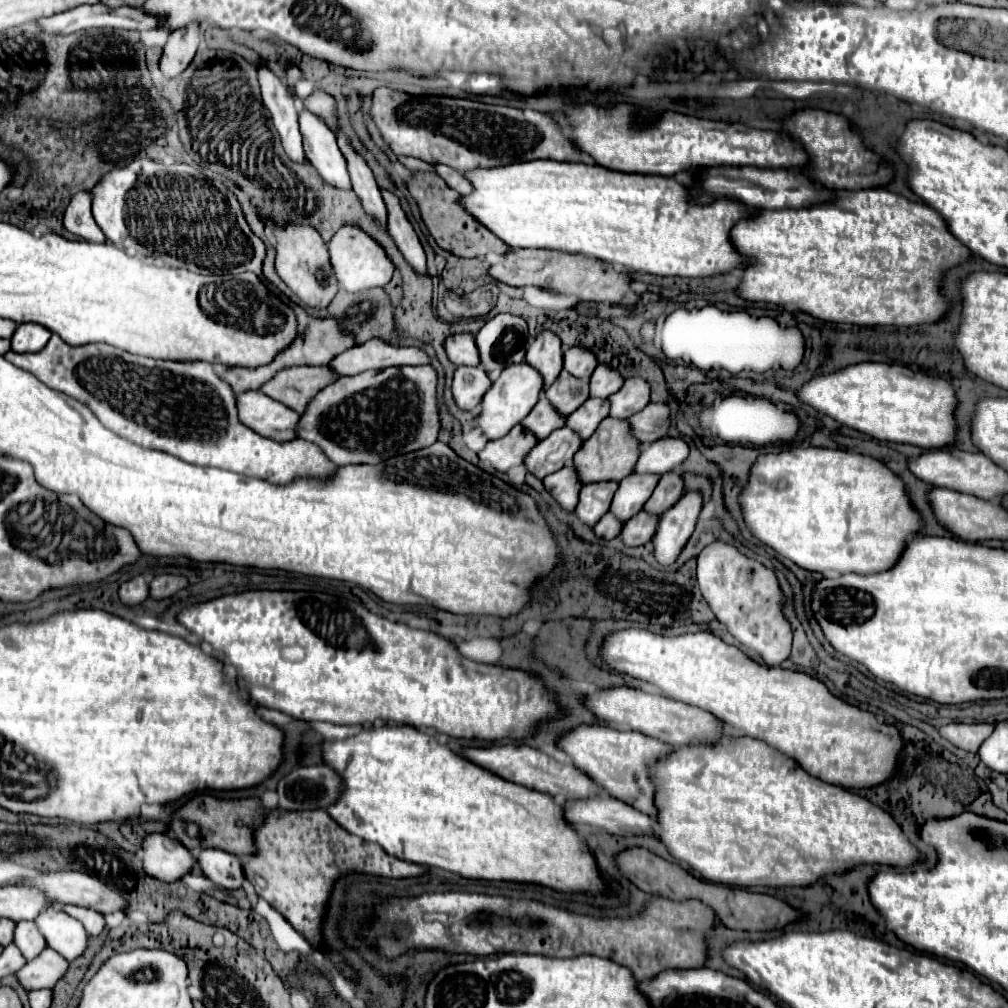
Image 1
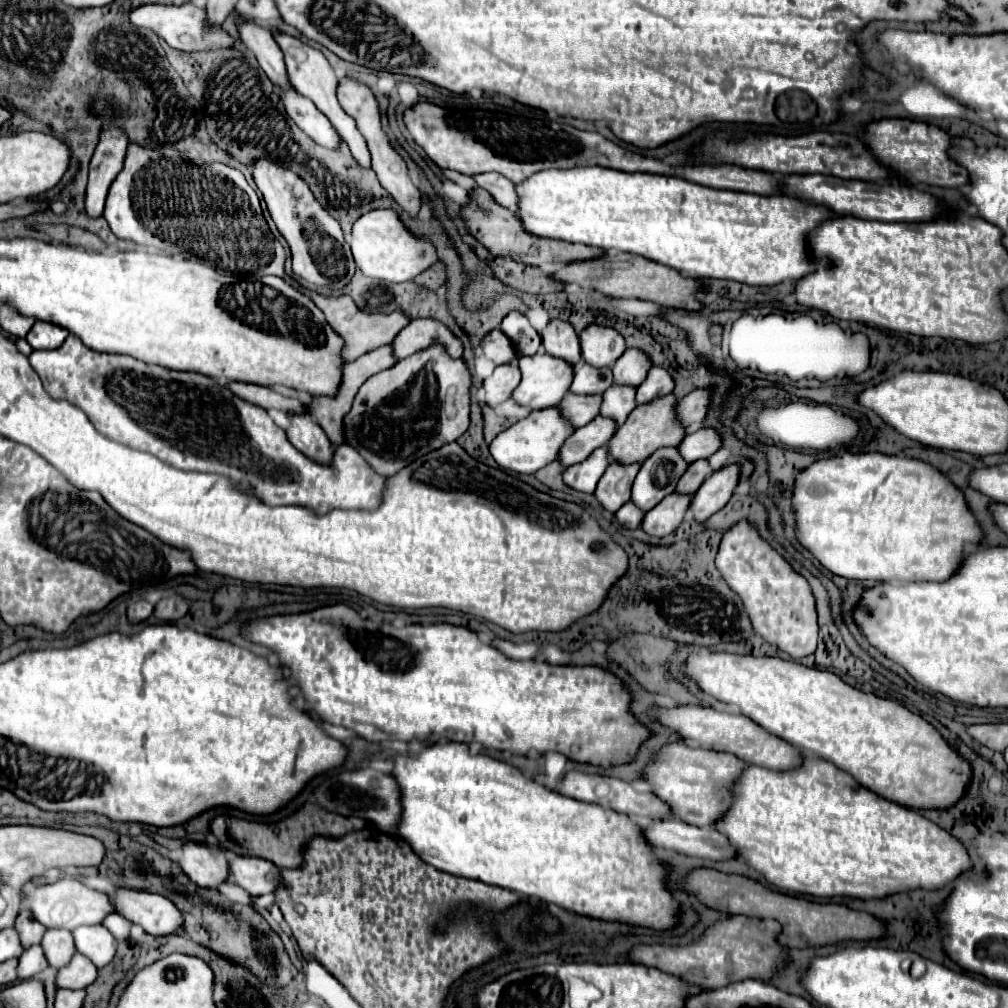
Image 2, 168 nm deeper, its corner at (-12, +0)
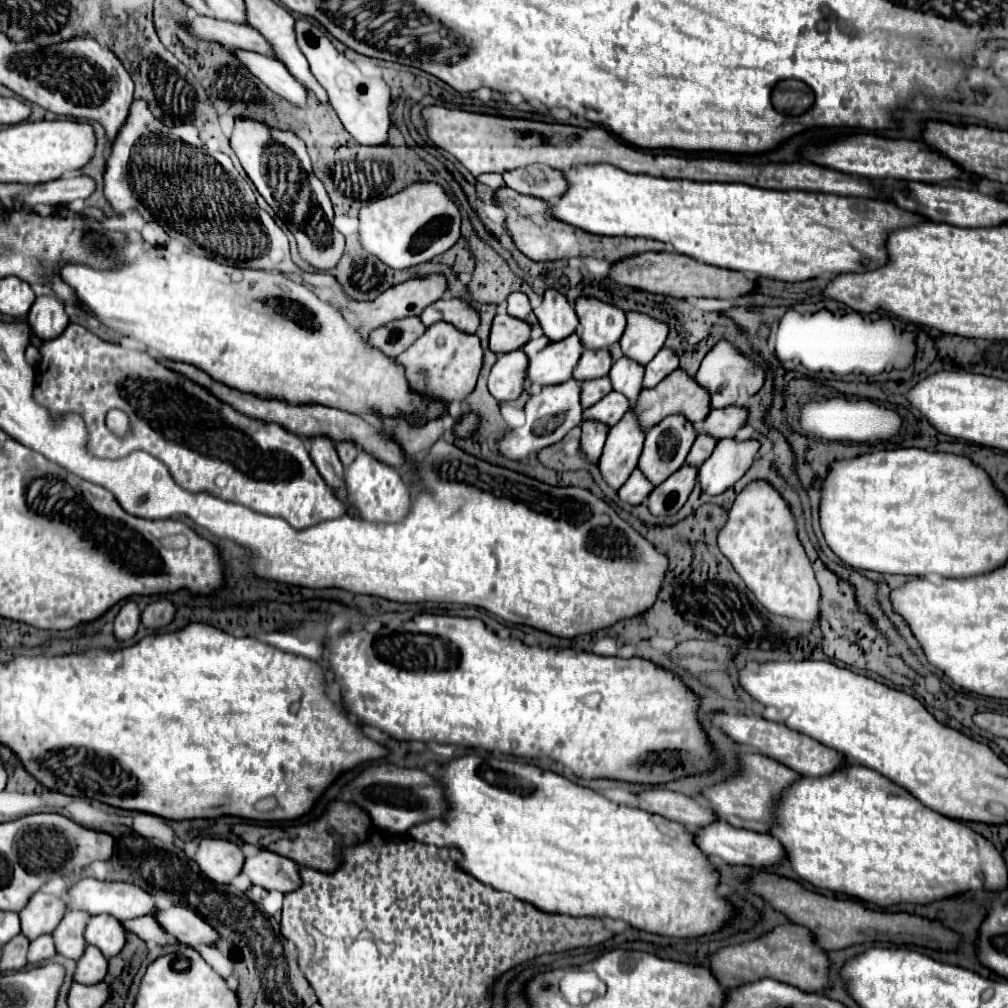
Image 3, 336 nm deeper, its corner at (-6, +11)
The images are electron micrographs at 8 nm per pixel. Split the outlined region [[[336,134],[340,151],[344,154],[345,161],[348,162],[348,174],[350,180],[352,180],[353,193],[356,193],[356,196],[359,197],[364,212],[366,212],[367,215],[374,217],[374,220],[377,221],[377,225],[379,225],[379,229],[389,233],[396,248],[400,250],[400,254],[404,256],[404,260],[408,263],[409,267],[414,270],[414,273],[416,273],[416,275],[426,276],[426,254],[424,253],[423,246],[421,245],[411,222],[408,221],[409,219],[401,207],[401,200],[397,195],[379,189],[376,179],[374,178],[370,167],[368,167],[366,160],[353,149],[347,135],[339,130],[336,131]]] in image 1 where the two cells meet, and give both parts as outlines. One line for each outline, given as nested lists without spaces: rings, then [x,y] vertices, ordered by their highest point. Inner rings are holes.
[[[338,130],[336,134],[340,151],[344,154],[345,161],[348,162],[348,174],[352,180],[353,193],[359,197],[364,212],[374,217],[379,229],[386,231],[388,208],[370,167],[366,160],[353,149],[344,132]]]
[[[381,190],[388,208],[387,233],[393,239],[396,248],[416,275],[426,276],[426,254],[411,222],[401,207],[401,200],[393,193]]]

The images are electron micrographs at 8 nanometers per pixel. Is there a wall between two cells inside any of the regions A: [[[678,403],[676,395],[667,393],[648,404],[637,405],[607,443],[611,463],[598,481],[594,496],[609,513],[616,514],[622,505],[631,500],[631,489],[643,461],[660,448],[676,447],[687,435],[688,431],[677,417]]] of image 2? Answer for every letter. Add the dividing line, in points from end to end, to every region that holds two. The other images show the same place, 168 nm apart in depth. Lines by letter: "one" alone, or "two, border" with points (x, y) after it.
A: two, border (611, 460), (614, 459), (625, 463), (638, 462), (640, 464)

